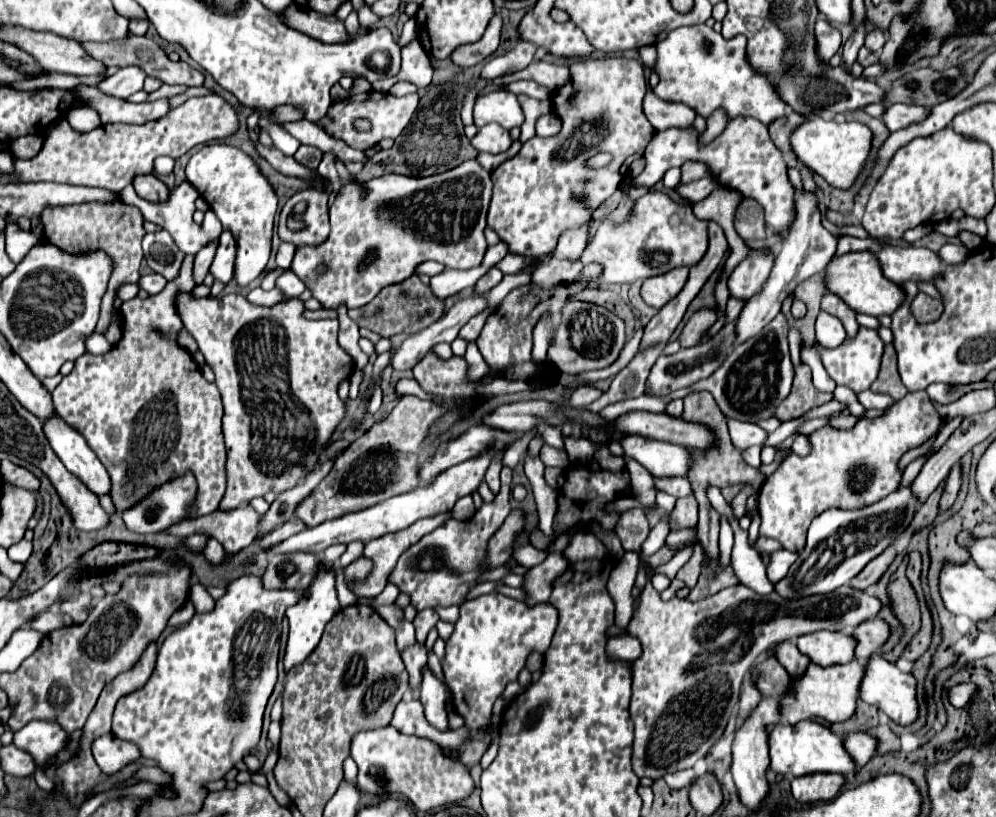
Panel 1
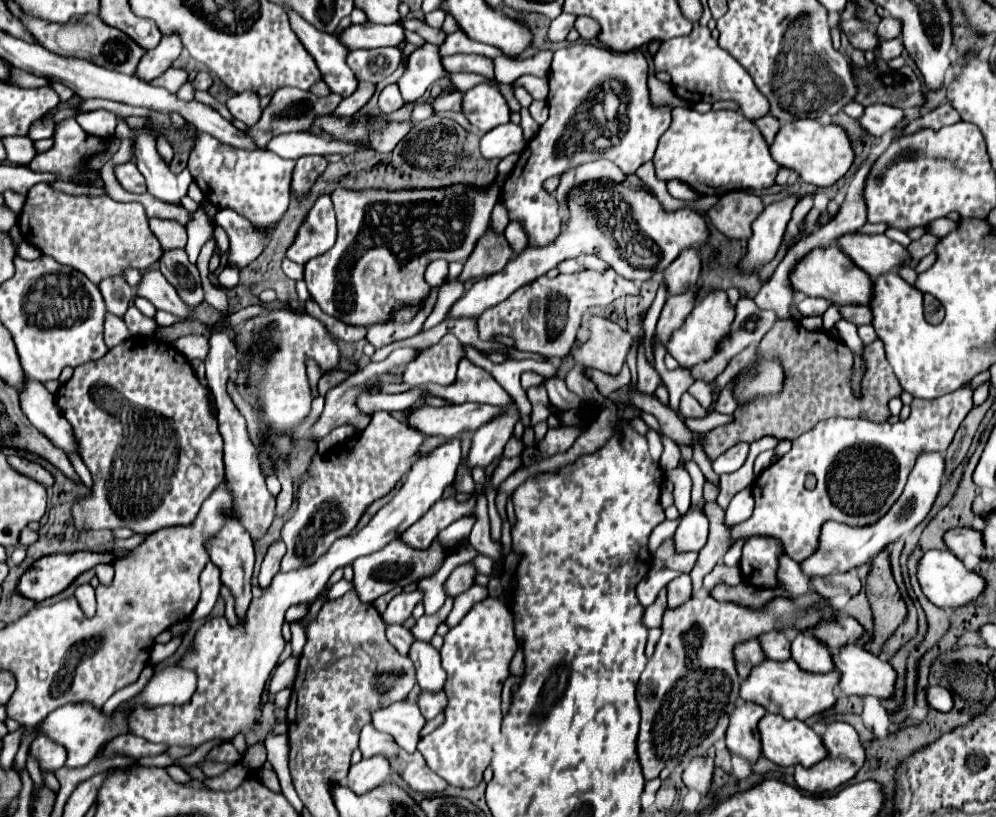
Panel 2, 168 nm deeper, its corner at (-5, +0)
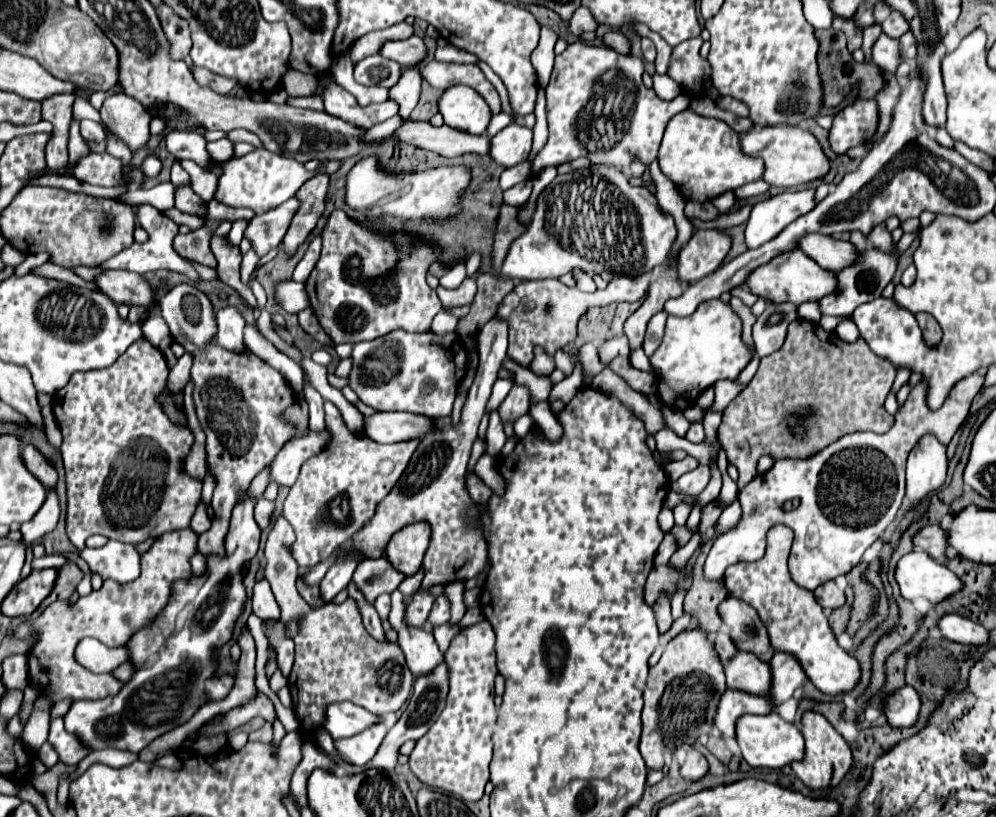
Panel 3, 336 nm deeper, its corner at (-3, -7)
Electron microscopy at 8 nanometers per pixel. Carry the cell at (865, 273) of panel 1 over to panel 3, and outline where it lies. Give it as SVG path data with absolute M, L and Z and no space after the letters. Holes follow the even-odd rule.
M795 249L795 251L785 251L777 257L773 257L771 263L765 263L765 265L757 267L749 275L745 285L749 287L749 291L753 295L765 297L773 303L791 301L791 303L801 305L805 301L817 301L817 299L823 299L825 295L833 293L837 289L837 277L835 277L833 271L821 269L813 259L803 255L799 249Z

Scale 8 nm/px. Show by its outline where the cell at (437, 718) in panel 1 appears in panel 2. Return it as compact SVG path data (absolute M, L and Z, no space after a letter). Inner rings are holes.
M417 640L411 646L409 658L413 660L413 664L417 668L417 684L421 686L421 690L423 692L441 692L447 676L441 668L439 652L431 644Z

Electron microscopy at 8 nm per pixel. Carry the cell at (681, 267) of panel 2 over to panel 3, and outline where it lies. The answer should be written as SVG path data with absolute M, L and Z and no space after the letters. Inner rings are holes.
M699 229L679 251L679 279L697 283L705 275L719 269L731 249L731 237L717 229Z

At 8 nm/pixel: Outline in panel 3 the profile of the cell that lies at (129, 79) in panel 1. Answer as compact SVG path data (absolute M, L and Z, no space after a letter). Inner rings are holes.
M161 5L159 7L159 19L163 25L163 31L171 43L171 57L173 59L185 59L191 51L191 31L189 31L189 23L185 23L185 19L181 19L169 5Z

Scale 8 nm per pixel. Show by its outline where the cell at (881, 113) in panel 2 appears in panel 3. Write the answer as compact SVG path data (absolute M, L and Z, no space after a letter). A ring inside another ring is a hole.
M855 99L841 109L829 129L829 145L841 155L851 147L859 147L877 129L877 107L873 99Z

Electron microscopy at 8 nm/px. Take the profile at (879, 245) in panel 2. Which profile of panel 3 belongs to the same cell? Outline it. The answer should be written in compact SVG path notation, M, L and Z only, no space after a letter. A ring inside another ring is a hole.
M817 233L803 235L803 239L799 239L797 243L797 249L809 255L809 259L815 259L819 267L827 271L841 271L853 265L859 257L849 241L837 241L833 237L817 235Z

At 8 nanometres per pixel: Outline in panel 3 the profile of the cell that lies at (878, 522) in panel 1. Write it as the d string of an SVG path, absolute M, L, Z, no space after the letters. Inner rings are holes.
M927 433L911 449L907 459L907 495L899 511L899 517L913 509L929 493L937 491L945 483L945 475L947 475L945 445L941 445L935 435Z

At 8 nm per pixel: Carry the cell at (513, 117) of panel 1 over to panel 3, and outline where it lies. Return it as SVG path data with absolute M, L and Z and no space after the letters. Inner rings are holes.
M465 85L443 91L437 99L437 109L443 115L445 125L473 135L483 135L491 121L491 111L485 105L485 99Z

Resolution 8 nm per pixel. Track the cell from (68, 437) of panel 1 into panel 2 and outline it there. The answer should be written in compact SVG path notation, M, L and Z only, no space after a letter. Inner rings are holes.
M27 380L19 396L29 422L65 454L77 454L75 440L71 440L71 424L67 424L67 418L59 412L55 396L37 380Z

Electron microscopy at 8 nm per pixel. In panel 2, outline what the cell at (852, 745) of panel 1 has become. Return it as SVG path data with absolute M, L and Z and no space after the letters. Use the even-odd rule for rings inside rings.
M835 722L827 726L827 732L823 736L823 744L829 750L829 756L821 762L817 762L811 768L803 768L803 766L795 766L795 782L801 790L809 792L809 794L823 794L823 792L833 792L835 788L839 788L841 784L849 782L863 766L865 762L865 748L861 744L861 738L857 734L857 730L845 722Z

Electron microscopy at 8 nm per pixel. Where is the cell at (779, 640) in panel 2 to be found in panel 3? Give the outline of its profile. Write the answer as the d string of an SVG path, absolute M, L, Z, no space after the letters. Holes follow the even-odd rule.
M727 597L717 611L721 621L729 627L731 641L737 649L755 653L761 661L771 659L773 649L769 645L769 635L757 611L753 611L745 601L737 597Z

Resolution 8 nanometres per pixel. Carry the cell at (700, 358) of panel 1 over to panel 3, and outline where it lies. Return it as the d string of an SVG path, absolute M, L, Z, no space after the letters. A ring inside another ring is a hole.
M769 303L769 307L757 317L753 325L753 337L757 337L757 355L763 357L777 351L785 341L789 323L793 323L797 317L797 305Z

